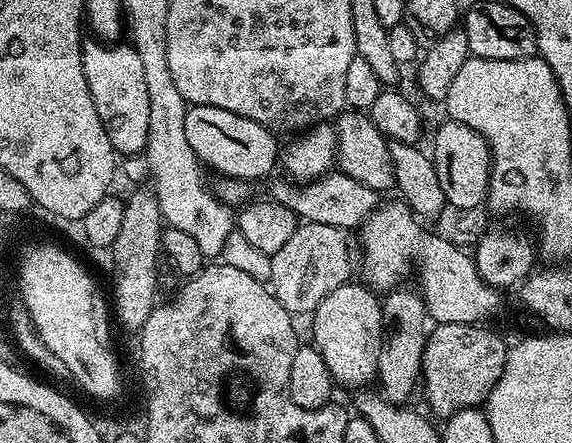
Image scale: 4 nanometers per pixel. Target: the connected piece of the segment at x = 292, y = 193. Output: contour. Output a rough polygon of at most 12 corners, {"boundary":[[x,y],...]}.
{"boundary":[[332,169],[302,186],[273,184],[270,198],[300,220],[361,227],[380,192]]}

